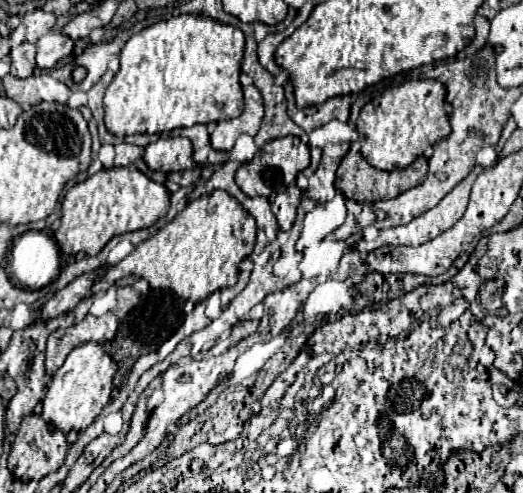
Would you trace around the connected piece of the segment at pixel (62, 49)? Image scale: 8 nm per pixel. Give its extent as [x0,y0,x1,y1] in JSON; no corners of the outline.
[36,32,74,68]

